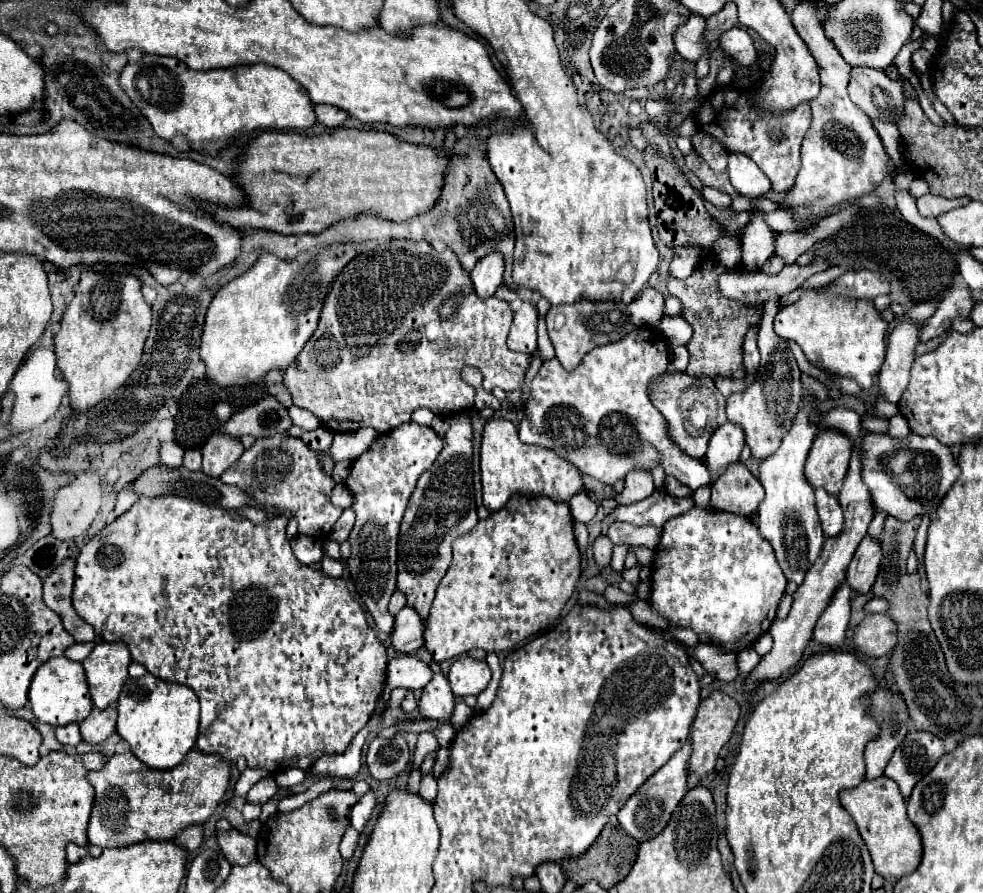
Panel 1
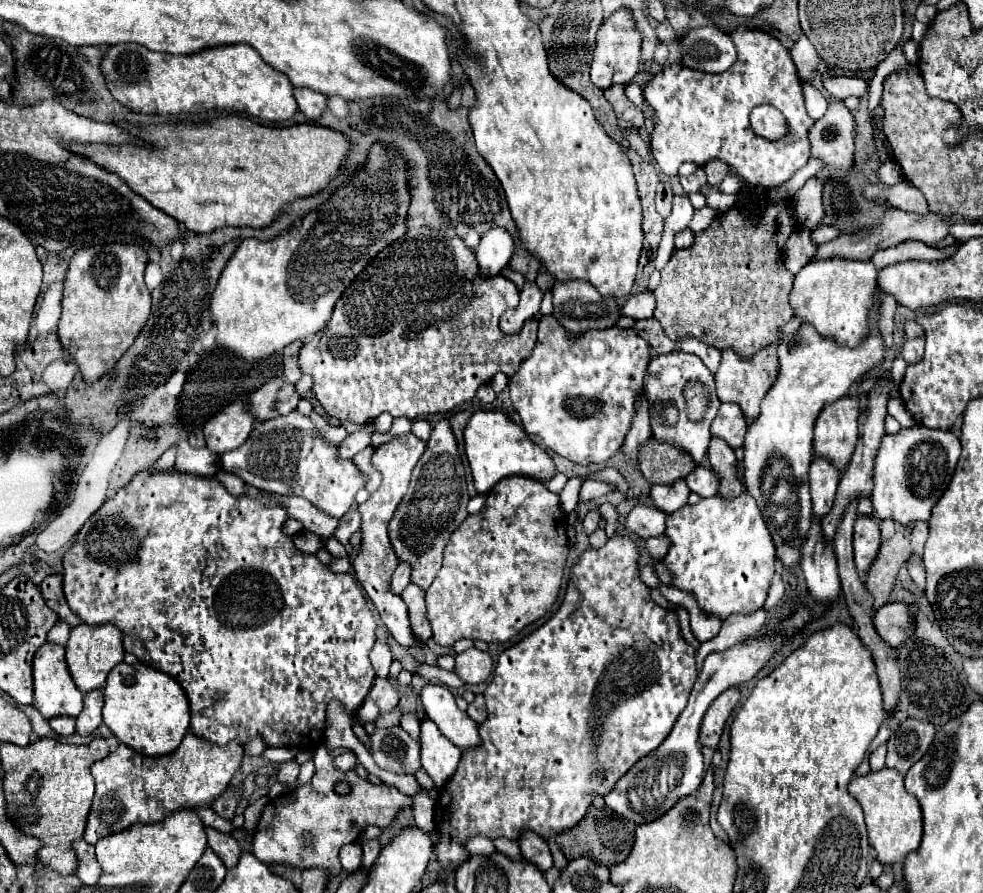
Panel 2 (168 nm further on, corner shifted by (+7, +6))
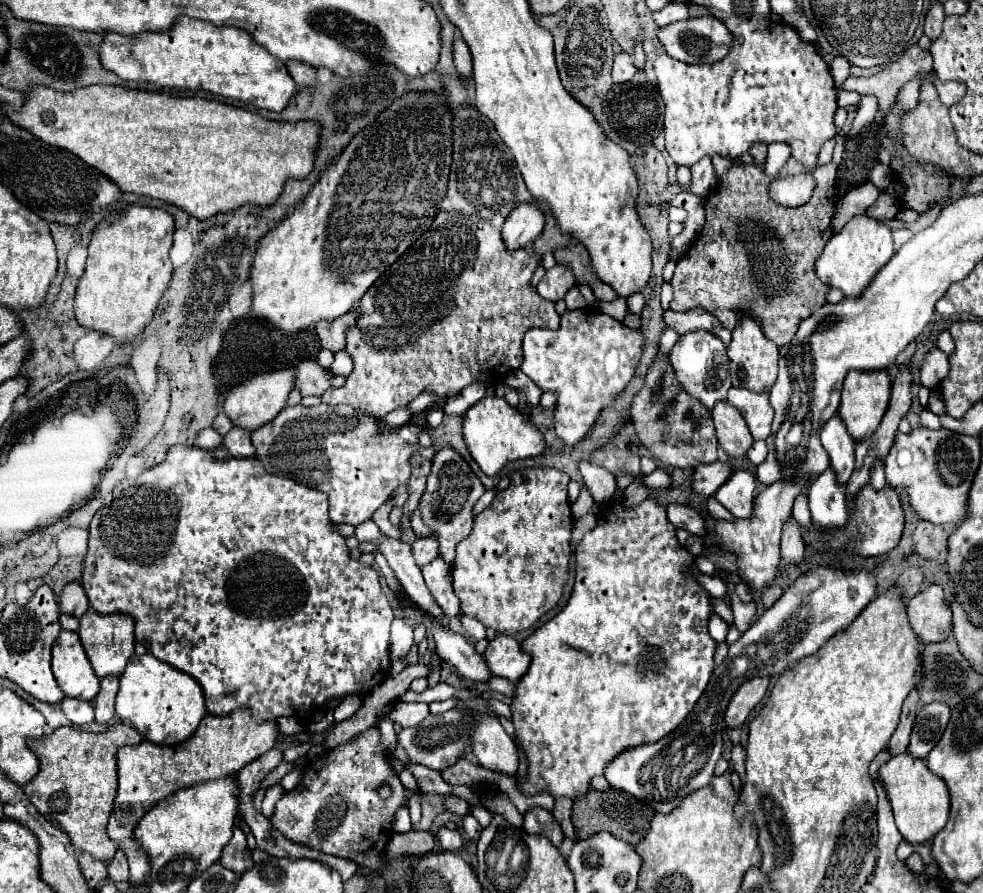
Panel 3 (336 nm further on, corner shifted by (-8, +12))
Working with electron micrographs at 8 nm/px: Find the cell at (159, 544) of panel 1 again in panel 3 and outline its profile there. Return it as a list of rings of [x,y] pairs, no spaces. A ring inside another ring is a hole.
[[[174,445],[168,449],[162,463],[144,471],[134,481],[118,483],[90,523],[90,545],[84,557],[80,583],[94,611],[128,613],[136,621],[138,643],[146,645],[148,651],[152,651],[152,655],[156,655],[160,661],[192,675],[204,691],[208,713],[216,717],[228,715],[236,707],[244,707],[252,711],[254,719],[260,723],[278,717],[294,717],[306,725],[328,701],[350,693],[370,693],[380,683],[380,669],[382,679],[386,679],[390,673],[388,639],[394,613],[386,595],[382,603],[382,585],[378,573],[372,567],[350,559],[344,537],[332,529],[332,521],[328,517],[328,499],[324,499],[320,491],[312,491],[300,483],[292,483],[290,479],[266,473],[254,457],[214,461],[210,453],[200,451],[198,447]]]

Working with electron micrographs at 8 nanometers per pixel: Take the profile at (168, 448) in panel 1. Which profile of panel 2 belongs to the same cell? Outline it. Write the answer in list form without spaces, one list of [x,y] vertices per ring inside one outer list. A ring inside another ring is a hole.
[[[179,441],[177,445],[177,463],[175,469],[183,473],[195,475],[215,475],[221,469],[221,457],[213,453],[209,447],[195,449],[187,441]]]

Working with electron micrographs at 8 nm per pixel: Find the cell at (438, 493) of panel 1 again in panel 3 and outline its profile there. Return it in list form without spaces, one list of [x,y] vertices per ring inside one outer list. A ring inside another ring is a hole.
[[[442,445],[434,459],[432,459],[432,471],[428,475],[426,491],[420,497],[418,507],[410,515],[410,527],[416,537],[438,537],[438,551],[440,557],[452,565],[456,557],[456,545],[472,531],[474,515],[472,507],[484,493],[484,485],[476,477],[476,473],[470,469],[468,461],[450,445]]]

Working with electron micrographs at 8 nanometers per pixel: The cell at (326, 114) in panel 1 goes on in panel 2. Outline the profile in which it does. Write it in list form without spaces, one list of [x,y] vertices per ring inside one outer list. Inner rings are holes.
[[[295,87],[293,97],[299,105],[299,111],[309,119],[317,119],[323,113],[325,105],[327,105],[327,97],[323,97],[317,91],[311,91],[311,89],[297,89]]]

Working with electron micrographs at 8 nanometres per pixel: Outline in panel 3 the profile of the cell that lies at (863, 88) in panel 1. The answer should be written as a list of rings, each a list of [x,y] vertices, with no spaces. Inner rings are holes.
[[[834,57],[834,61],[830,63],[830,73],[832,73],[832,77],[834,77],[834,85],[836,85],[836,87],[842,87],[844,81],[848,79],[848,75],[850,75],[850,65],[848,65],[848,61],[846,61],[844,57]]]

